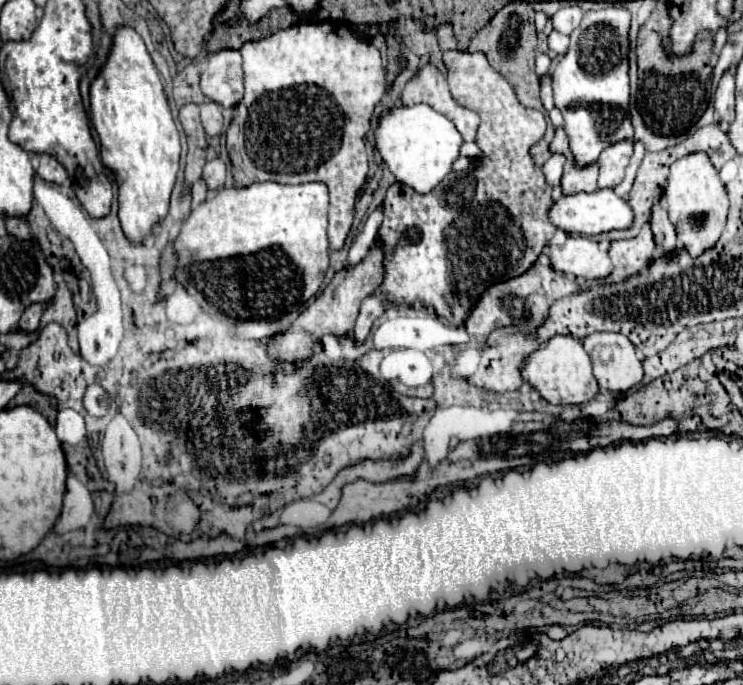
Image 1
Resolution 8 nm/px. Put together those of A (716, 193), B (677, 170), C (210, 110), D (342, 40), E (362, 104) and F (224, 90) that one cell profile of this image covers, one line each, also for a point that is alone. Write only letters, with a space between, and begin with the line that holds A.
A B
C
D E
F

